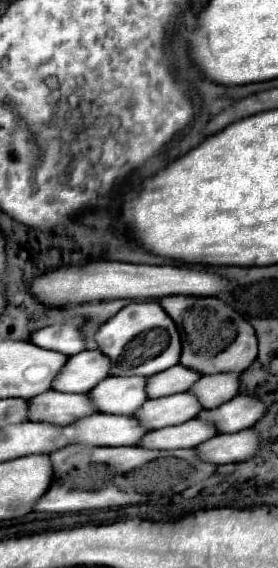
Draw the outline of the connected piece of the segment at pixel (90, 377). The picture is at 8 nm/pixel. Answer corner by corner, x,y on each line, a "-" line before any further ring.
84,350
68,358
66,366
56,376
52,388
58,392
88,394
98,382
110,376
110,360
100,350

